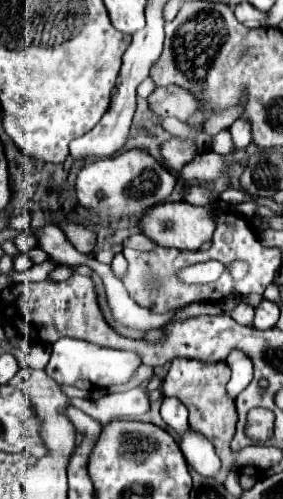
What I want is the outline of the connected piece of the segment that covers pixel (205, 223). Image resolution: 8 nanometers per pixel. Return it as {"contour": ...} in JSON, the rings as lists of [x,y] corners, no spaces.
{"contour":[[[186,201],[160,203],[159,207],[153,207],[149,213],[145,213],[139,219],[139,229],[143,235],[147,235],[151,241],[163,247],[175,247],[181,251],[199,251],[205,243],[213,239],[215,223],[211,219],[213,207],[193,207]]]}

